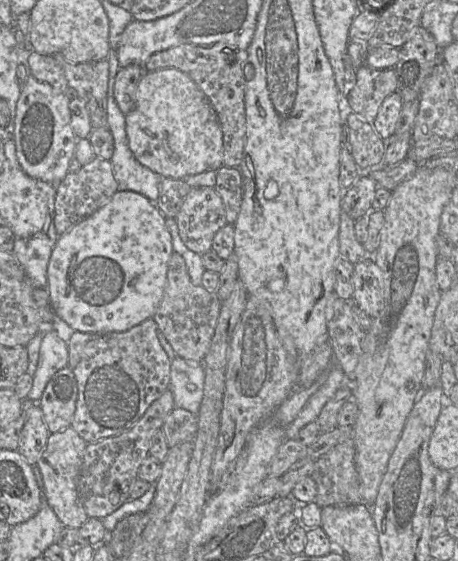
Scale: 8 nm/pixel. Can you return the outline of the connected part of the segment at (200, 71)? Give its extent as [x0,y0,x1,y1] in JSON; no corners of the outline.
[145,43,248,167]

